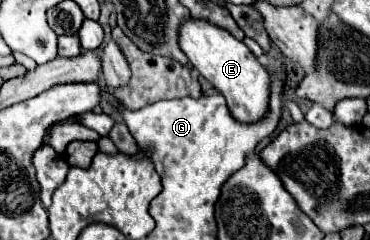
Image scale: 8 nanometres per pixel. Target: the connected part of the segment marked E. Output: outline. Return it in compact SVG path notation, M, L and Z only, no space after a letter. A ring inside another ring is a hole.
M189 17L179 27L179 45L181 45L183 53L187 55L189 63L207 81L211 81L213 87L227 99L231 115L237 121L243 121L243 123L259 121L263 117L263 113L267 113L271 77L243 41L235 39L229 31L223 31L221 27L217 27L209 21Z

